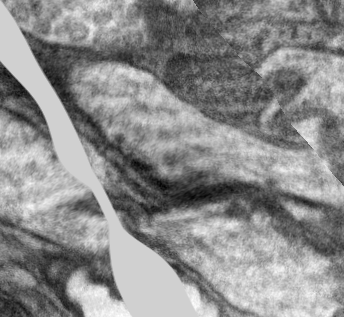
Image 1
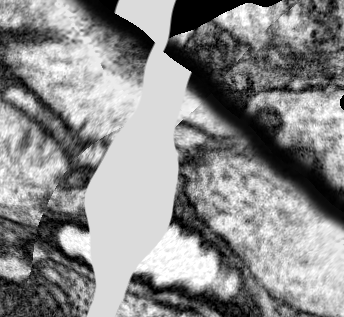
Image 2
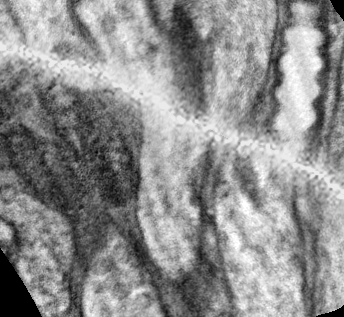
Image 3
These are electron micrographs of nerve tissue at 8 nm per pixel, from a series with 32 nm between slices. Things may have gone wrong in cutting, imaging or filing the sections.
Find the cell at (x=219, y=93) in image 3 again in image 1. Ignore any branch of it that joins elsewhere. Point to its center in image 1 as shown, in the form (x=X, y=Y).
(x=239, y=250)

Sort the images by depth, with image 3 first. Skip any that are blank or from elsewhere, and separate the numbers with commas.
3, 1, 2

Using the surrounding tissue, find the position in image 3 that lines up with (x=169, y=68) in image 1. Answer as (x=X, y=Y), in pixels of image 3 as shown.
(x=121, y=201)

